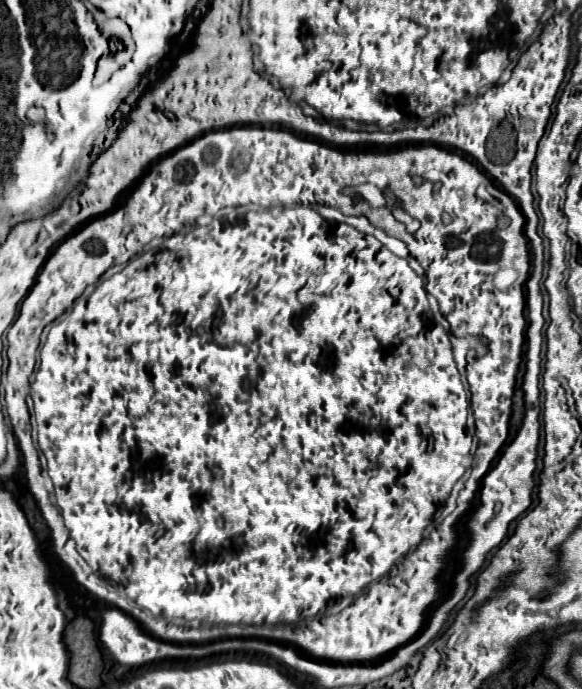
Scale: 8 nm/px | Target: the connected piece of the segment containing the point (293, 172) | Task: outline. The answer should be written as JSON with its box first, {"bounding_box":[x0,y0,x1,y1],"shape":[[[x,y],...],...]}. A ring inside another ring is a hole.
{"bounding_box":[5,126,529,662],"shape":[[[235,126],[235,128],[227,128],[227,130],[217,130],[217,132],[209,132],[209,134],[205,134],[205,136],[201,136],[201,138],[197,138],[197,140],[195,140],[195,142],[191,142],[191,144],[189,144],[189,146],[185,146],[185,148],[181,148],[181,150],[177,150],[177,152],[173,152],[173,154],[171,154],[171,156],[167,156],[167,158],[163,158],[163,160],[161,160],[161,162],[157,162],[157,164],[155,164],[155,166],[153,166],[153,168],[151,168],[151,172],[149,172],[149,174],[147,174],[147,176],[145,176],[145,178],[143,178],[143,180],[141,180],[141,182],[139,182],[139,186],[137,186],[137,188],[135,188],[135,190],[133,190],[133,194],[131,194],[131,196],[129,196],[129,200],[127,200],[127,202],[125,202],[125,206],[121,206],[121,208],[117,208],[117,210],[115,210],[115,212],[113,212],[113,214],[107,214],[107,216],[101,216],[101,218],[95,218],[95,220],[91,220],[91,222],[89,222],[89,224],[87,224],[87,226],[85,226],[85,228],[81,228],[81,230],[79,230],[79,232],[75,232],[75,234],[71,234],[71,236],[69,236],[69,238],[67,238],[67,240],[65,240],[65,242],[63,242],[63,244],[61,244],[61,246],[59,246],[59,248],[57,248],[57,250],[55,250],[55,252],[53,252],[53,254],[51,254],[51,256],[49,256],[49,260],[47,260],[47,262],[45,262],[45,266],[43,266],[43,270],[41,270],[41,274],[39,274],[39,278],[37,278],[37,282],[35,282],[35,286],[33,286],[33,290],[31,290],[31,292],[29,292],[29,296],[27,296],[27,298],[25,298],[25,300],[23,300],[23,304],[21,304],[21,312],[19,312],[19,316],[17,316],[17,320],[15,320],[15,324],[13,324],[13,326],[11,326],[11,330],[9,330],[9,334],[7,334],[7,340],[9,340],[9,350],[7,350],[7,356],[9,356],[9,368],[7,368],[7,384],[5,384],[5,404],[7,404],[7,414],[9,414],[9,420],[11,420],[11,426],[13,426],[13,434],[15,434],[15,438],[17,438],[17,444],[19,444],[19,450],[21,450],[21,460],[23,460],[23,470],[25,470],[25,478],[27,478],[27,486],[29,486],[29,490],[31,490],[31,494],[33,494],[33,496],[35,496],[35,500],[37,500],[37,506],[39,506],[39,510],[41,510],[41,514],[43,514],[43,518],[45,518],[45,520],[47,520],[47,526],[49,526],[49,530],[51,530],[51,540],[53,540],[53,550],[55,550],[55,554],[57,554],[57,556],[59,556],[59,558],[61,558],[61,560],[63,560],[63,562],[65,562],[65,564],[67,564],[67,566],[69,566],[69,570],[71,570],[71,574],[72,574],[72,576],[73,576],[73,578],[74,578],[74,580],[77,580],[77,582],[79,582],[79,584],[81,584],[81,586],[85,586],[85,589],[86,589],[86,591],[87,591],[87,592],[88,592],[88,594],[89,594],[89,595],[90,595],[90,596],[91,596],[91,598],[92,598],[92,594],[93,594],[93,596],[95,596],[95,598],[99,598],[99,600],[102,600],[102,601],[103,601],[103,600],[105,600],[105,602],[107,602],[107,604],[111,604],[111,606],[115,606],[115,608],[119,608],[119,610],[125,610],[125,612],[127,612],[127,614],[133,614],[133,618],[137,618],[137,622],[141,622],[141,626],[145,626],[145,630],[149,630],[149,634],[157,634],[157,638],[165,638],[165,640],[169,640],[169,642],[181,642],[181,644],[201,644],[201,642],[211,642],[211,640],[221,640],[221,638],[229,638],[229,636],[231,636],[231,638],[235,638],[235,636],[237,636],[237,638],[239,638],[239,636],[243,636],[243,638],[265,638],[265,640],[275,640],[275,642],[283,642],[283,644],[285,644],[285,642],[289,642],[289,644],[293,644],[293,646],[297,646],[297,648],[303,648],[303,650],[305,650],[305,652],[307,652],[307,654],[311,654],[311,656],[313,656],[313,658],[315,658],[315,660],[329,660],[329,662],[371,662],[371,660],[377,660],[377,658],[381,658],[381,656],[385,656],[385,654],[389,654],[389,652],[393,652],[393,650],[397,650],[397,646],[403,646],[403,644],[405,644],[405,642],[409,642],[409,640],[411,640],[411,638],[413,638],[413,636],[415,636],[415,634],[417,634],[417,632],[419,632],[419,628],[421,628],[421,626],[423,626],[423,620],[425,620],[425,614],[427,614],[427,610],[429,610],[429,608],[431,608],[431,604],[433,604],[433,602],[435,602],[435,600],[437,600],[437,598],[439,598],[439,594],[441,594],[441,574],[443,574],[443,570],[445,570],[445,566],[447,566],[447,552],[449,552],[449,550],[451,550],[451,548],[453,548],[453,546],[455,546],[455,542],[457,542],[457,538],[459,538],[459,528],[457,528],[457,526],[459,526],[459,522],[457,522],[457,520],[461,520],[461,518],[463,518],[463,516],[465,516],[465,514],[467,514],[467,512],[469,512],[469,510],[471,510],[471,508],[473,508],[473,504],[475,504],[475,500],[477,500],[477,492],[479,492],[479,484],[481,484],[481,476],[485,476],[485,472],[487,472],[487,470],[489,470],[489,469],[490,469],[490,468],[491,468],[491,465],[492,465],[492,462],[493,462],[493,461],[494,461],[494,459],[495,459],[495,458],[496,458],[496,456],[497,456],[497,454],[498,454],[498,453],[499,453],[499,451],[500,451],[500,450],[501,450],[501,448],[502,448],[502,447],[503,447],[503,445],[504,445],[504,444],[505,444],[505,441],[506,441],[506,439],[507,439],[507,424],[509,424],[509,414],[511,414],[511,398],[513,398],[513,388],[515,388],[515,378],[517,378],[517,370],[519,370],[519,364],[521,364],[521,352],[523,352],[523,342],[525,342],[525,328],[527,328],[527,320],[525,320],[525,290],[523,290],[523,284],[525,284],[525,280],[527,280],[527,274],[529,274],[529,248],[527,248],[527,238],[525,238],[525,234],[523,234],[523,226],[525,226],[525,220],[523,220],[523,214],[521,214],[521,210],[519,210],[519,208],[517,208],[517,206],[515,206],[515,200],[513,200],[513,198],[509,198],[509,194],[505,194],[505,192],[503,192],[503,190],[499,190],[499,188],[497,188],[497,186],[495,186],[495,184],[493,184],[493,182],[491,182],[491,180],[489,180],[489,176],[485,176],[485,174],[483,174],[483,172],[481,172],[481,170],[479,170],[479,168],[477,168],[477,166],[475,166],[475,164],[471,164],[471,162],[469,162],[469,160],[465,160],[465,158],[461,158],[461,156],[457,156],[457,154],[453,154],[453,152],[447,152],[447,149],[446,149],[446,148],[444,148],[444,147],[443,147],[443,148],[441,148],[441,147],[439,147],[439,146],[438,146],[438,145],[434,145],[434,144],[427,144],[427,145],[426,145],[426,144],[409,144],[409,145],[410,145],[410,146],[404,146],[404,147],[400,147],[400,150],[399,150],[399,149],[392,149],[392,150],[387,150],[387,149],[384,149],[384,152],[383,152],[383,150],[379,150],[379,151],[378,151],[378,152],[375,152],[375,151],[365,151],[365,150],[356,150],[356,149],[339,149],[339,148],[333,148],[333,146],[327,146],[327,144],[321,144],[321,142],[315,142],[315,140],[307,140],[307,138],[303,138],[303,137],[300,137],[300,136],[299,136],[299,135],[297,135],[297,134],[296,134],[296,133],[294,133],[294,132],[289,132],[289,130],[283,130],[283,129],[281,129],[281,128],[275,128],[275,127],[263,127],[263,126]],[[377,156],[391,156],[391,158],[397,158],[397,172],[399,172],[399,174],[407,174],[407,176],[415,176],[415,178],[419,178],[419,182],[421,182],[421,186],[419,186],[419,190],[421,190],[421,194],[423,194],[423,192],[429,192],[429,212],[417,212],[417,210],[415,210],[415,218],[417,218],[417,220],[419,220],[419,222],[421,222],[421,228],[419,228],[419,230],[417,230],[417,232],[415,232],[415,234],[409,234],[409,232],[407,232],[407,230],[405,230],[405,224],[401,224],[401,222],[397,222],[397,220],[395,220],[395,218],[393,218],[393,214],[391,214],[391,212],[389,212],[389,210],[375,210],[375,208],[369,208],[369,206],[367,206],[367,204],[365,204],[365,202],[355,202],[355,200],[351,200],[351,198],[347,198],[347,196],[341,196],[341,194],[339,194],[339,188],[343,188],[343,186],[347,186],[347,184],[361,184],[361,182],[365,182],[365,180],[367,180],[367,170],[369,170],[369,168],[367,168],[367,166],[361,166],[361,164],[377,164]],[[315,203],[316,203],[316,204],[323,204],[323,206],[333,206],[333,208],[339,208],[339,210],[341,210],[341,212],[343,212],[343,214],[351,214],[351,216],[365,216],[365,218],[367,218],[367,220],[369,220],[369,222],[371,222],[371,224],[373,224],[373,226],[377,226],[377,228],[381,228],[381,230],[385,230],[385,232],[387,232],[387,234],[389,234],[389,236],[395,236],[395,238],[399,238],[399,240],[403,240],[403,242],[405,242],[405,244],[407,244],[407,248],[409,248],[409,254],[411,254],[411,256],[413,256],[413,258],[415,258],[415,260],[417,260],[417,262],[419,262],[419,264],[421,264],[421,266],[423,266],[423,270],[425,270],[425,278],[427,278],[427,292],[429,292],[429,294],[433,294],[433,296],[435,296],[435,298],[437,298],[437,302],[439,302],[439,310],[441,310],[441,314],[443,314],[443,318],[445,318],[445,320],[447,320],[447,322],[449,322],[449,324],[451,324],[451,334],[453,334],[453,336],[457,336],[457,338],[461,338],[461,336],[469,336],[469,334],[481,334],[481,336],[483,336],[483,338],[485,338],[485,340],[487,340],[487,344],[489,344],[489,352],[487,352],[487,354],[485,354],[485,356],[479,356],[479,354],[477,354],[477,352],[473,352],[473,350],[471,350],[471,352],[469,352],[469,354],[467,354],[467,365],[466,365],[466,379],[467,379],[467,382],[468,382],[468,385],[469,385],[469,386],[468,386],[468,389],[466,389],[466,388],[465,388],[465,387],[464,387],[464,385],[463,385],[463,384],[461,384],[461,378],[459,378],[459,372],[457,372],[457,368],[455,368],[455,362],[453,362],[453,354],[451,354],[451,342],[449,342],[449,336],[447,336],[447,330],[445,330],[445,328],[443,328],[443,326],[441,326],[441,324],[439,324],[439,322],[435,322],[435,320],[433,320],[433,318],[431,318],[431,308],[429,308],[429,302],[427,302],[427,292],[425,292],[425,286],[423,286],[423,280],[421,280],[421,278],[419,278],[419,276],[417,276],[417,274],[415,274],[415,272],[413,272],[413,270],[411,270],[411,268],[409,268],[409,264],[407,264],[407,260],[403,260],[403,258],[397,258],[397,256],[395,256],[395,254],[391,254],[391,252],[389,252],[389,250],[387,250],[387,248],[385,248],[385,246],[381,246],[381,244],[379,244],[379,242],[377,242],[377,240],[375,240],[375,238],[373,238],[373,236],[367,236],[367,234],[361,234],[361,232],[357,232],[357,230],[355,230],[355,228],[351,228],[351,226],[347,226],[347,224],[339,224],[339,222],[327,222],[327,220],[323,220],[323,218],[321,218],[321,216],[319,216],[319,214],[317,214],[317,212],[315,212],[315,210],[311,210],[311,208],[305,208],[305,206],[310,206],[310,207],[312,207],[312,205],[314,205],[314,204],[315,204]],[[443,212],[445,212],[445,214],[449,214],[449,216],[451,216],[451,224],[445,224],[445,222],[443,222],[443,218],[441,218],[441,216],[443,216]],[[449,234],[453,234],[453,236],[457,236],[457,238],[459,238],[459,240],[461,240],[461,246],[459,246],[459,248],[445,248],[445,236],[449,236]],[[155,240],[163,240],[163,242],[161,242],[161,244],[159,244],[159,246],[155,246],[155,244],[153,244],[153,242],[155,242]],[[127,258],[129,258],[129,262],[127,262],[127,266],[125,266],[125,270],[123,270],[123,272],[119,272],[119,274],[115,274],[115,276],[111,276],[111,277],[103,277],[103,272],[105,272],[105,270],[109,270],[109,268],[111,268],[111,266],[115,266],[115,264],[119,264],[119,260],[127,260]],[[499,268],[513,268],[513,270],[517,270],[517,272],[519,272],[519,276],[517,276],[517,280],[515,280],[515,282],[513,282],[513,284],[511,284],[511,286],[509,286],[509,288],[507,288],[507,290],[505,290],[505,292],[501,292],[501,290],[497,290],[497,288],[495,288],[495,284],[493,284],[493,274],[495,274],[495,272],[497,272],[497,270],[499,270]],[[97,280],[99,280],[99,282],[98,282],[98,285],[97,285],[97,290],[95,290],[95,292],[93,292],[93,294],[91,294],[91,296],[89,296],[89,298],[79,298],[79,296],[81,296],[81,294],[83,294],[83,292],[85,292],[85,288],[87,288],[87,286],[89,286],[89,284],[95,284],[95,282],[97,282]],[[77,298],[79,298],[79,302],[77,302],[77,306],[75,306],[75,308],[73,308],[73,312],[71,312],[71,314],[67,314],[67,318],[65,318],[65,320],[63,320],[63,322],[59,322],[59,324],[57,324],[57,326],[53,326],[53,328],[51,328],[51,332],[49,332],[49,336],[47,336],[47,342],[45,342],[45,346],[43,346],[43,348],[41,348],[41,364],[39,364],[39,372],[37,372],[37,378],[35,378],[35,382],[33,382],[33,386],[31,386],[31,398],[33,398],[33,402],[35,402],[35,410],[34,410],[34,413],[30,413],[30,411],[29,411],[29,410],[27,410],[27,402],[25,402],[25,400],[27,400],[27,396],[29,396],[29,376],[31,376],[31,374],[33,374],[33,368],[35,368],[35,352],[37,352],[37,348],[39,348],[39,336],[41,336],[41,332],[43,332],[43,328],[45,328],[45,326],[47,326],[47,324],[51,324],[51,322],[53,322],[53,320],[55,320],[55,318],[59,318],[59,316],[61,316],[61,314],[63,314],[63,312],[65,312],[65,310],[67,310],[67,308],[69,308],[69,306],[71,306],[71,304],[73,304],[73,302],[75,302],[75,300],[77,300]],[[470,412],[473,412],[473,416],[475,416],[475,429],[474,429],[474,432],[472,432],[472,430],[470,430],[470,429],[469,429],[469,427],[468,427],[468,425],[467,425],[467,418],[468,418],[468,415],[469,415],[469,413],[470,413]],[[475,434],[477,434],[477,438],[479,438],[479,446],[477,446],[477,450],[475,450],[475,455],[473,455],[473,454],[471,454],[471,453],[470,453],[470,452],[469,452],[469,451],[471,451],[471,447],[472,447],[472,443],[473,443],[473,437],[476,437],[476,436],[475,436]],[[472,463],[473,463],[473,470],[471,470],[471,474],[469,474],[469,478],[467,478],[467,482],[465,482],[465,486],[463,486],[463,490],[461,490],[461,492],[459,492],[459,498],[457,498],[457,508],[455,508],[455,512],[453,512],[453,514],[449,514],[449,516],[447,516],[447,518],[443,518],[443,520],[441,520],[441,522],[437,522],[437,526],[435,526],[435,528],[433,528],[433,530],[431,530],[431,532],[429,532],[429,536],[427,536],[427,540],[423,540],[423,538],[421,538],[421,534],[423,534],[423,528],[425,528],[425,526],[427,526],[427,522],[431,522],[431,520],[433,520],[433,516],[435,516],[435,510],[437,510],[437,508],[439,508],[439,506],[441,506],[441,504],[443,504],[443,500],[445,500],[445,498],[447,498],[447,496],[449,496],[449,492],[451,492],[451,488],[453,488],[453,484],[455,484],[455,482],[457,482],[457,480],[459,480],[459,478],[461,478],[461,474],[463,474],[463,472],[465,472],[465,468],[471,468],[471,466],[472,466]],[[45,481],[48,481],[48,482],[51,482],[51,483],[52,483],[52,485],[53,485],[53,488],[54,488],[54,494],[53,494],[53,495],[52,495],[52,496],[53,496],[53,500],[51,500],[51,488],[49,488],[49,486],[47,486],[47,482],[45,482]],[[409,546],[417,546],[417,550],[419,550],[419,552],[411,552],[411,558],[409,558],[409,564],[413,564],[413,570],[415,570],[415,568],[417,568],[417,566],[423,566],[423,568],[417,568],[417,570],[415,570],[415,572],[409,572],[409,574],[407,574],[407,570],[409,570],[409,566],[407,566],[407,568],[405,568],[405,570],[403,570],[403,572],[401,572],[401,570],[399,570],[399,574],[401,574],[401,582],[399,582],[399,584],[397,584],[397,586],[395,586],[395,588],[389,588],[389,586],[387,586],[387,588],[385,588],[385,582],[381,582],[381,584],[379,584],[379,582],[377,582],[377,584],[375,584],[375,580],[377,580],[377,578],[379,578],[379,576],[385,576],[385,574],[389,574],[389,570],[391,570],[391,568],[393,568],[393,566],[395,566],[395,564],[397,564],[397,560],[399,560],[399,558],[401,558],[401,556],[403,556],[403,554],[405,554],[405,550],[409,550]],[[92,568],[93,568],[93,570],[95,570],[95,572],[97,572],[97,574],[101,574],[101,576],[105,576],[105,578],[107,578],[107,580],[109,580],[109,582],[113,582],[113,584],[121,584],[121,586],[123,586],[123,588],[125,588],[125,591],[124,591],[124,593],[123,593],[123,592],[122,592],[122,593],[121,593],[121,592],[119,592],[119,588],[118,588],[118,586],[116,586],[116,588],[114,588],[114,587],[115,587],[115,586],[112,586],[112,585],[110,585],[110,584],[108,584],[108,583],[109,583],[109,582],[107,582],[107,581],[106,581],[106,580],[103,580],[103,578],[99,578],[99,579],[98,579],[98,577],[97,577],[97,576],[96,576],[96,574],[95,574],[95,573],[94,573],[94,572],[93,572],[93,570],[92,570]]]}

